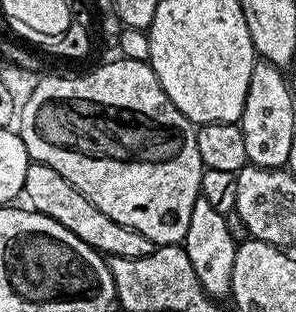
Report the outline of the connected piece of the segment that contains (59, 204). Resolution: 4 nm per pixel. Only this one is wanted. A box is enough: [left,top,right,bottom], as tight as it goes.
[23,161,153,259]

